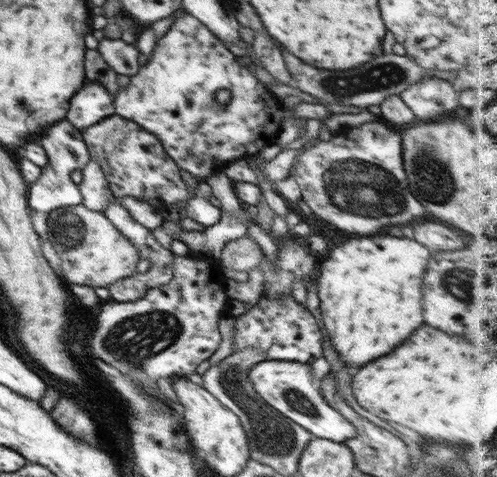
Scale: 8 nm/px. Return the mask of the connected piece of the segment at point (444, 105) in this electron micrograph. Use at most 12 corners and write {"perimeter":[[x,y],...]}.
{"perimeter":[[424,77],[400,94],[420,120],[458,108],[450,82]]}

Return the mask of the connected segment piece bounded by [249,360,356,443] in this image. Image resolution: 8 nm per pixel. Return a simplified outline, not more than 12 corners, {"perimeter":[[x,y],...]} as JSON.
{"perimeter":[[264,360],[260,399],[314,437],[356,434],[312,381],[310,364]]}

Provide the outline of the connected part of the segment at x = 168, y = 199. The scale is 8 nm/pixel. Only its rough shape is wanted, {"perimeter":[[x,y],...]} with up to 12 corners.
{"perimeter":[[117,114],[82,130],[117,197],[191,198],[162,143]]}

